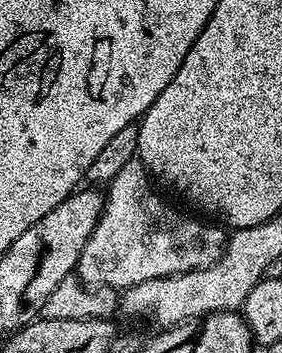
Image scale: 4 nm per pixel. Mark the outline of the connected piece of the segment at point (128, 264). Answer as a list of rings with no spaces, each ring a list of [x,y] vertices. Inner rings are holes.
[[[136,157],[127,161],[127,165],[119,169],[119,173],[115,173],[115,177],[108,183],[107,190],[104,192],[105,208],[101,210],[99,221],[77,262],[76,274],[80,282],[86,285],[106,283],[109,287],[124,289],[139,285],[143,281],[166,279],[169,275],[179,275],[183,271],[208,267],[221,258],[227,242],[226,232],[220,226],[208,227],[207,224],[200,223],[199,220],[192,219],[181,211],[176,211],[156,189],[158,190],[151,182],[149,172]]]

